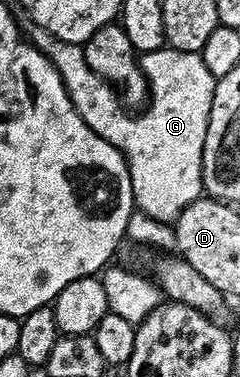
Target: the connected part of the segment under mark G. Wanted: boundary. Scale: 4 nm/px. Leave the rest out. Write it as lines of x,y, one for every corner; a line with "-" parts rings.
27,16
21,17
18,25
24,37
52,61
58,76
62,76
62,84
78,116
82,116
82,120
94,133
102,136
102,140
116,146
124,155
132,181
132,200
135,209
143,217
153,218
155,222
175,223
176,217
185,207
195,198
201,197
204,188
202,152
206,144
206,124
210,120
210,104
214,100
217,79
210,72
210,68
206,68
199,54
178,52
167,48
141,53
138,61
148,81
150,101
139,112
129,112
114,87
102,76
98,76
98,72
94,72
90,64
86,64
84,47
81,43
62,40

